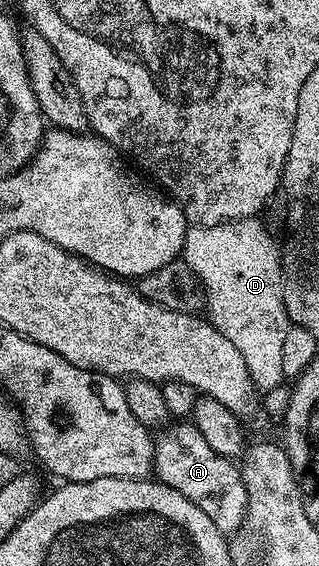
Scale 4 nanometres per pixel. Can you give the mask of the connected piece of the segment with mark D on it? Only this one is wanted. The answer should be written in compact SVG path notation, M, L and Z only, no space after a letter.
M257 217L226 221L213 227L190 226L183 244L183 260L199 280L207 319L241 353L252 384L262 392L282 384L282 341L291 324L284 307L281 251Z

